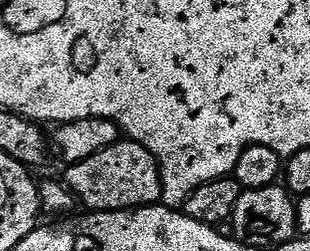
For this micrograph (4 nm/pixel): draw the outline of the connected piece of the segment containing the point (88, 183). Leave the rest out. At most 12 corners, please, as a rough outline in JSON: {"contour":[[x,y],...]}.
{"contour":[[121,140],[66,167],[91,212],[137,210],[163,197],[159,162]]}

